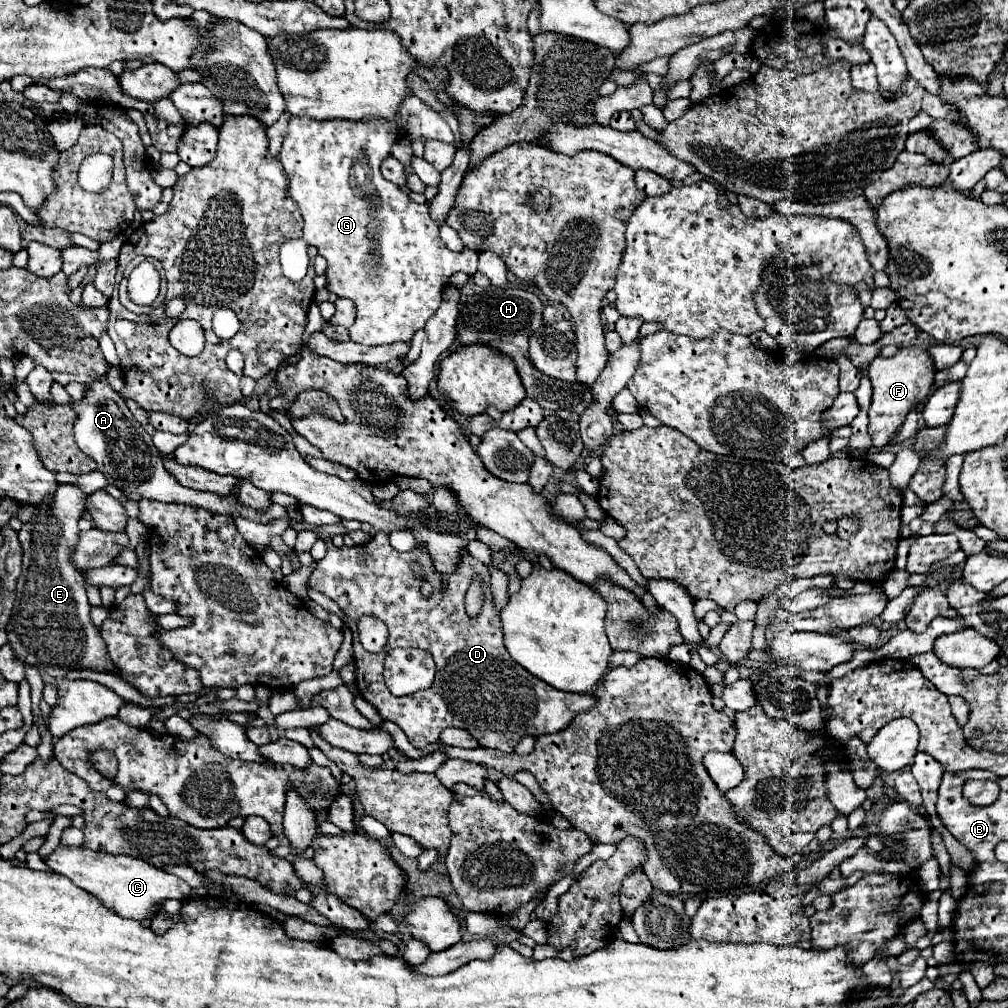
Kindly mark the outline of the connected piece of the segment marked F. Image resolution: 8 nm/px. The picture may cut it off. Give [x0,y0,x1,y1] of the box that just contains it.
[869,347,935,449]

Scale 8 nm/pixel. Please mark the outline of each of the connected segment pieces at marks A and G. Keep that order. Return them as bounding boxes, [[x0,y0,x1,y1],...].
[[71,379,287,523],[287,95,477,347]]

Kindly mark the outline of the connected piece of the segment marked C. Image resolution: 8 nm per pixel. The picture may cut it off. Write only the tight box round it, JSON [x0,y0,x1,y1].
[43,845,191,921]

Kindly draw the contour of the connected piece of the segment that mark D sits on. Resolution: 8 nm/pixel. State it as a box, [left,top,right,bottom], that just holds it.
[309,533,597,753]

